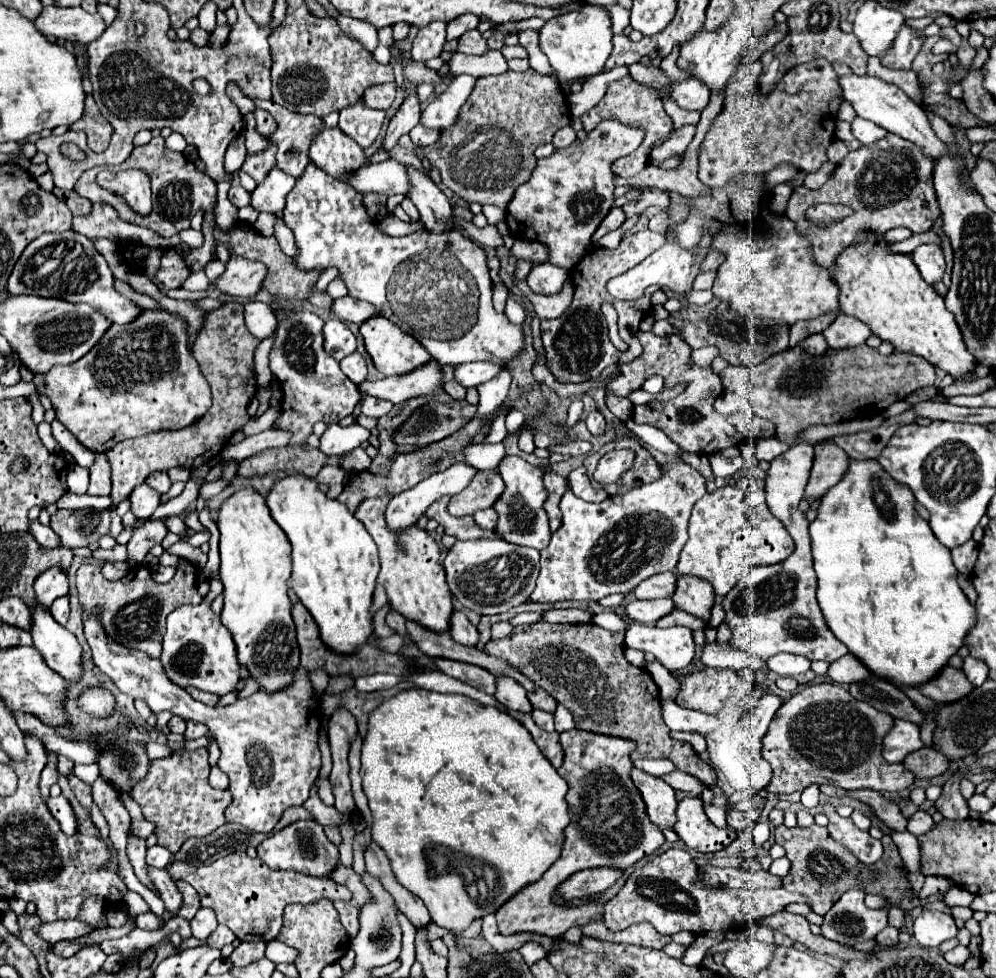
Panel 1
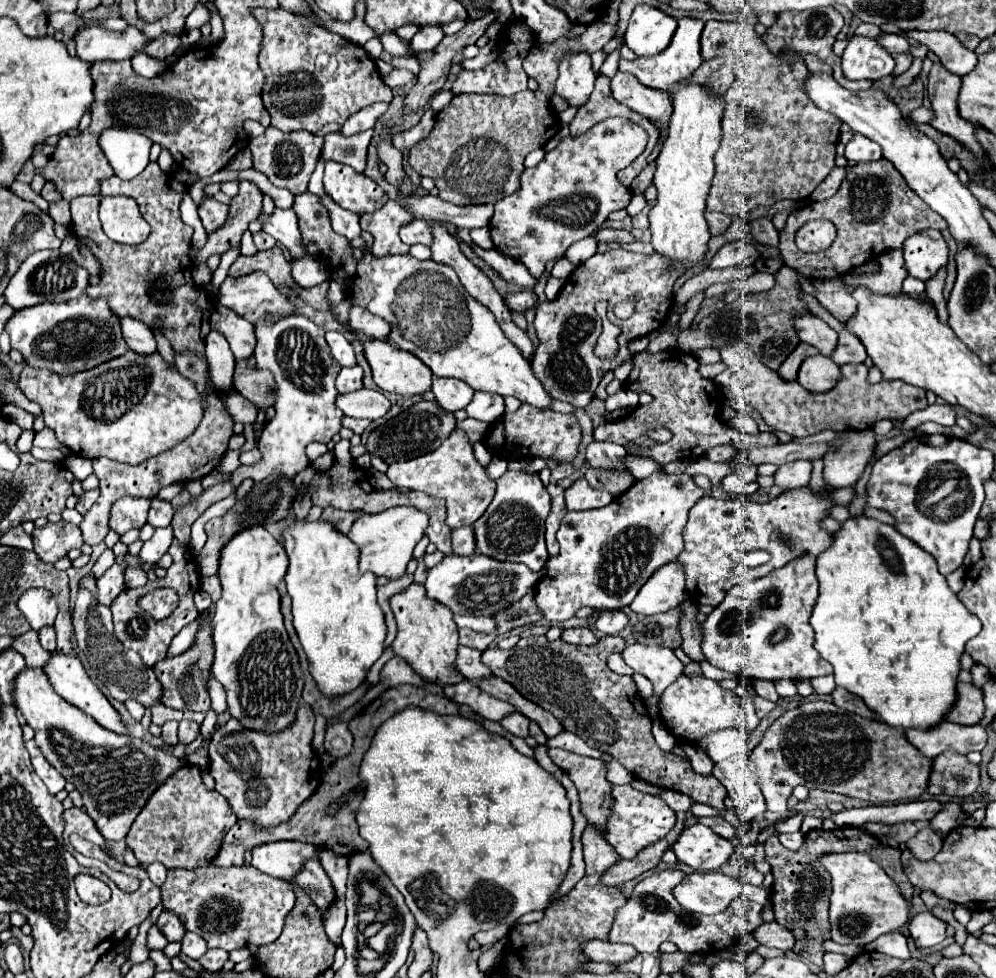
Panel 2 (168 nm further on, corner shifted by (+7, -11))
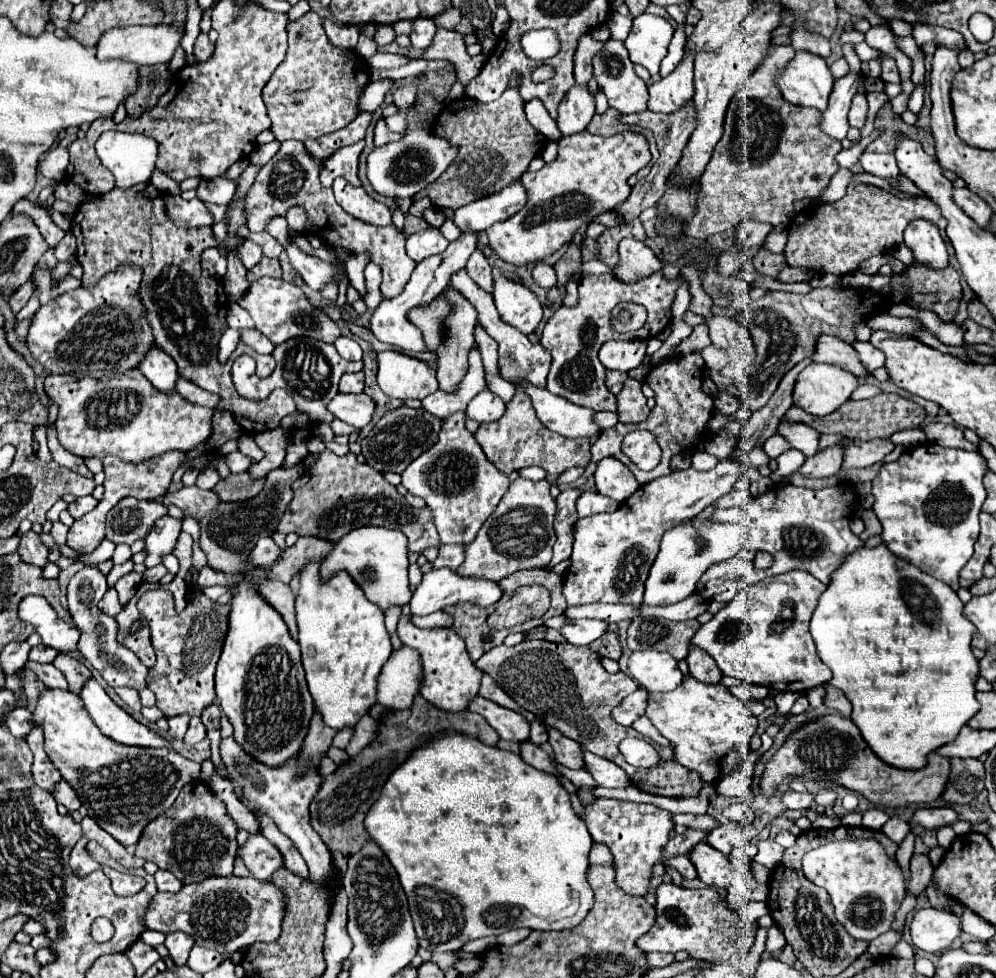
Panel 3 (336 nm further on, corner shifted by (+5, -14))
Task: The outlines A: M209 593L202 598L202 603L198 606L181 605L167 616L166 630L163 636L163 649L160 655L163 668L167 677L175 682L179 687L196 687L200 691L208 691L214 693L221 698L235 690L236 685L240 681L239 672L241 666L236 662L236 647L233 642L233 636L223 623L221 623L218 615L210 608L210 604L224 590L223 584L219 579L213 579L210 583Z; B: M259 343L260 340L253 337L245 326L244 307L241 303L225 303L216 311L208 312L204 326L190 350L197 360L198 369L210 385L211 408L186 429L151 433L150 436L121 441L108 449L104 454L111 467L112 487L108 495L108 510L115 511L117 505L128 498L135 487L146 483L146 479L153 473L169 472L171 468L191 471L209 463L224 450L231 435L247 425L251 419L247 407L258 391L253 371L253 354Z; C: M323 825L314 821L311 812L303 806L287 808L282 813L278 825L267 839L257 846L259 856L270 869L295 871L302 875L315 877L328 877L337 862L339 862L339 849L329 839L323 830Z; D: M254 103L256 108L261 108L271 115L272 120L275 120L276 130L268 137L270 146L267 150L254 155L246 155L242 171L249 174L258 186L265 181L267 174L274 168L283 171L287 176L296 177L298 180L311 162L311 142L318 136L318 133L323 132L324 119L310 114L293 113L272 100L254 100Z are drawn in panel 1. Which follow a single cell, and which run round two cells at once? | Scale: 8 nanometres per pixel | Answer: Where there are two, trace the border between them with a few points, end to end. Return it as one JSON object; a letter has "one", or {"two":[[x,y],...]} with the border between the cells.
{"A":"one","B":"one","C":{"two":[[313,820],[296,820],[273,832]]},"D":{"two":[[270,144],[272,143],[275,146],[276,167]]}}

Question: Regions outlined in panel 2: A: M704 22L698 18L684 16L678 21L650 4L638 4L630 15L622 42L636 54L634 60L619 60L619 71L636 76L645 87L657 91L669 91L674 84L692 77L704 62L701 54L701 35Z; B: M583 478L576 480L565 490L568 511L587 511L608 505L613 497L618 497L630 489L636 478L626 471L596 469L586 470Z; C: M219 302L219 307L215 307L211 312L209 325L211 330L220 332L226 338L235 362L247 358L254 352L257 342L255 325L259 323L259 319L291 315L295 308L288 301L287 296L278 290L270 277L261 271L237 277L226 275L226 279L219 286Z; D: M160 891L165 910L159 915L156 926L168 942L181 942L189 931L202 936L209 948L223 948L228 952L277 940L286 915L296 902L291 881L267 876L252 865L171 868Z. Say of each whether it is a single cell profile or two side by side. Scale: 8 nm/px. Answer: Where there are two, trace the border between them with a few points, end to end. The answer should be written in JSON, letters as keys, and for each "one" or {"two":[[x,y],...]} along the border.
{"A":{"two":[[677,21],[670,40],[661,51],[652,55],[638,55],[636,57]]},"B":{"two":[[583,477],[592,487],[608,491],[613,496]]},"C":{"two":[[220,305],[229,307],[254,325]]},"D":{"two":[[164,910],[172,911],[186,930]]}}

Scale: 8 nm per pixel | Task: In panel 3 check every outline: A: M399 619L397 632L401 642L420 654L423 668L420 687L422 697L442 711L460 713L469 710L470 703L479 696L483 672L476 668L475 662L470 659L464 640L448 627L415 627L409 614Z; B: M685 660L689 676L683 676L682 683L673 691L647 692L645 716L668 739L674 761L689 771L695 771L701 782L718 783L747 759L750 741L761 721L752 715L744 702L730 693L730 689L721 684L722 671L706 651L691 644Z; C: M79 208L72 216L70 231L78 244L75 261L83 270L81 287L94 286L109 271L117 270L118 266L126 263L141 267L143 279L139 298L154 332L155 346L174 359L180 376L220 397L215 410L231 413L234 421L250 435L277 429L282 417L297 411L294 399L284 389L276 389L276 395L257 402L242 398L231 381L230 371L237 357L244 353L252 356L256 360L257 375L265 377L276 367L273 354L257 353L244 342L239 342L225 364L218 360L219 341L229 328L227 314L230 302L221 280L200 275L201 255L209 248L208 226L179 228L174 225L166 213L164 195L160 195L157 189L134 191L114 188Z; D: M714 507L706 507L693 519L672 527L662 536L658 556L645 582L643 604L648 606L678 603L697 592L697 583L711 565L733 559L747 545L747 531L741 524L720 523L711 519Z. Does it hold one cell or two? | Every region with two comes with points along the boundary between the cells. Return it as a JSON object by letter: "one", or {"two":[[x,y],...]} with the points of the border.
{"A":"one","B":{"two":[[689,676],[693,676],[701,682],[720,684]]},"C":"one","D":"one"}

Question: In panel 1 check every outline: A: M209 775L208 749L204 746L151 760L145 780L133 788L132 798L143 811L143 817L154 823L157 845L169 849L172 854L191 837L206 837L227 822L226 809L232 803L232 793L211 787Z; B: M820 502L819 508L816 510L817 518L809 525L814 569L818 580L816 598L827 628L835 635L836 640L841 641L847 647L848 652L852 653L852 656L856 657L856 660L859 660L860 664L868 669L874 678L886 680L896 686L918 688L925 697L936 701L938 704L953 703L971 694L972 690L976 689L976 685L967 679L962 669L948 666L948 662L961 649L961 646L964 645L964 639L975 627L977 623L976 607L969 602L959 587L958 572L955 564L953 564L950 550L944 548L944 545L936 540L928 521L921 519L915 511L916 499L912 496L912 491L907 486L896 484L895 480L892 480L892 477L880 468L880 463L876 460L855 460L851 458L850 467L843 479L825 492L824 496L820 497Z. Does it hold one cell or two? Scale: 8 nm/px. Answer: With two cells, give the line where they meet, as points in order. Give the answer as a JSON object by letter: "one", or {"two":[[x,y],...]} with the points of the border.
{"A":"one","B":{"two":[[947,666],[937,676],[918,688]]}}

